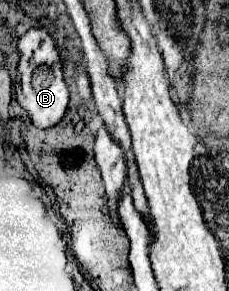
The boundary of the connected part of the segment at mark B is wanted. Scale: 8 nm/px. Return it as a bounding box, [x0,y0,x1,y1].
[16,28,68,129]

